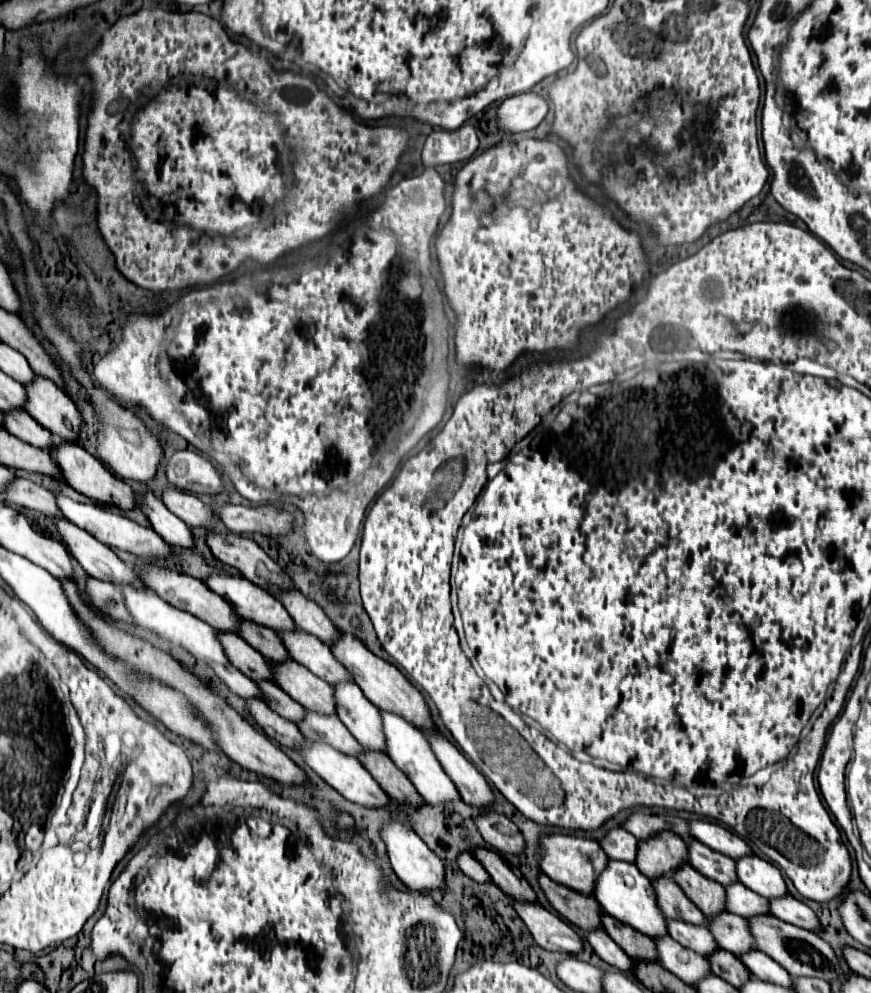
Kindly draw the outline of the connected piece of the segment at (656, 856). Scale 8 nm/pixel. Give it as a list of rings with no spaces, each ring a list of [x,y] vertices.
[[[662,832],[656,838],[642,840],[638,844],[636,866],[650,880],[658,880],[660,876],[676,872],[680,864],[686,864],[688,860],[684,860],[684,856],[688,856],[684,840],[680,840],[674,832]]]

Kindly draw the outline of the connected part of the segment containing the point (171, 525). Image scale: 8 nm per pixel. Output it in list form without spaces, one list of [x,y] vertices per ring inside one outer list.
[[[148,492],[144,496],[140,508],[148,516],[148,520],[152,522],[152,528],[170,546],[178,546],[182,550],[196,550],[196,542],[194,542],[194,536],[192,536],[190,528],[178,516],[174,516],[152,492]]]

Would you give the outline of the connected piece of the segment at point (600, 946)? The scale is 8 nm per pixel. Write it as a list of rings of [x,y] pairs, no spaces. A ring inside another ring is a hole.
[[[594,930],[594,932],[588,932],[586,934],[588,942],[592,944],[594,952],[610,966],[626,972],[626,974],[632,974],[632,958],[604,932],[604,930]]]

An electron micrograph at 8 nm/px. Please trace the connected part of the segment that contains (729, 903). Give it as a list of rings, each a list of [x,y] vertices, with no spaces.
[[[736,882],[726,888],[726,908],[728,912],[736,912],[738,916],[770,916],[768,912],[768,898],[752,892],[744,884]]]

